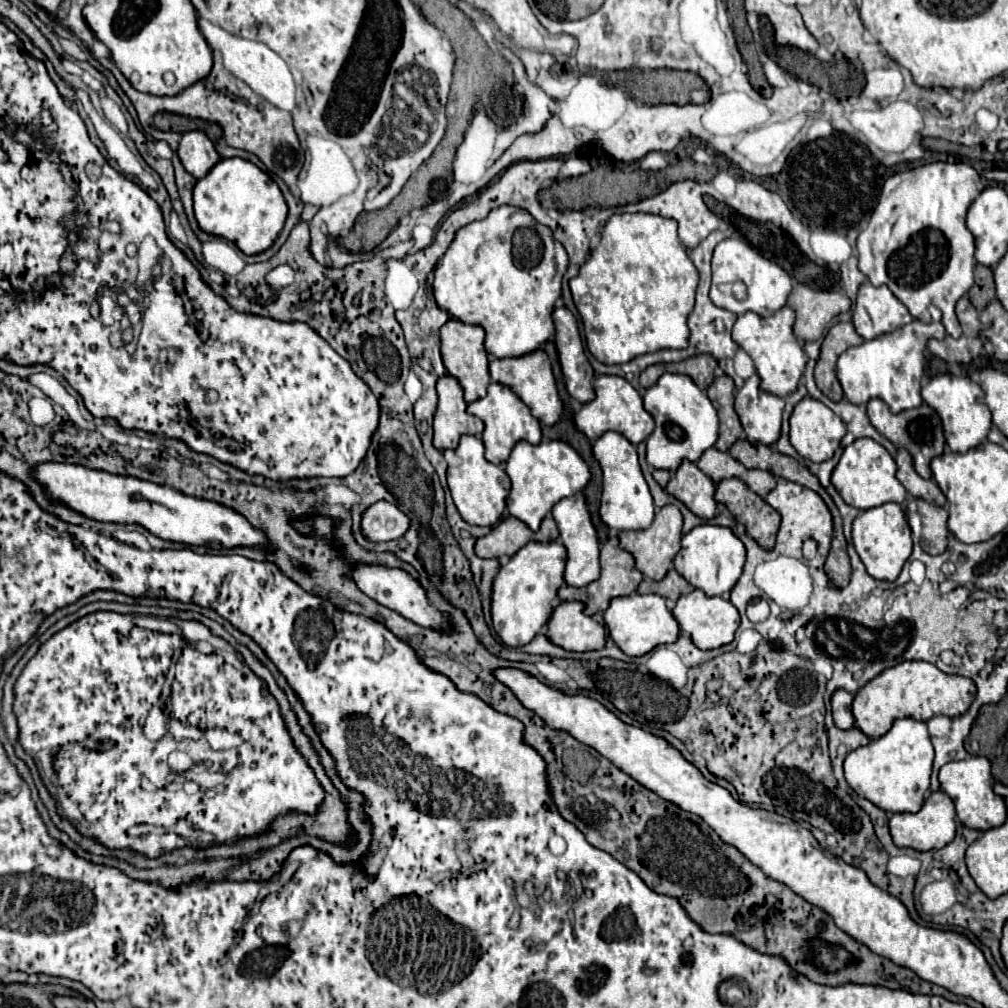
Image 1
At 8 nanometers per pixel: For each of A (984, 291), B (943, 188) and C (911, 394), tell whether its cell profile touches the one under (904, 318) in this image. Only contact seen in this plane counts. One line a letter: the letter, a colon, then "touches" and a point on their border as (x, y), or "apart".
A: apart
B: touches (894, 295)
C: touches (888, 331)

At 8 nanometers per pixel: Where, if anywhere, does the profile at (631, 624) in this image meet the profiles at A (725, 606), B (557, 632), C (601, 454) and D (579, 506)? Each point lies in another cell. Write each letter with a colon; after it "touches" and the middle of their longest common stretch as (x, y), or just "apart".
A: touches (675, 619)
B: touches (605, 629)
C: apart
D: apart

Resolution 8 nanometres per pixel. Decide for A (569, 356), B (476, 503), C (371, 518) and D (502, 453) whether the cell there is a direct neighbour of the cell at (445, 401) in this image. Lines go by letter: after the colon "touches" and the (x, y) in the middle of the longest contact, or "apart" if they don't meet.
A: apart
B: touches (466, 433)
C: apart
D: touches (476, 417)

